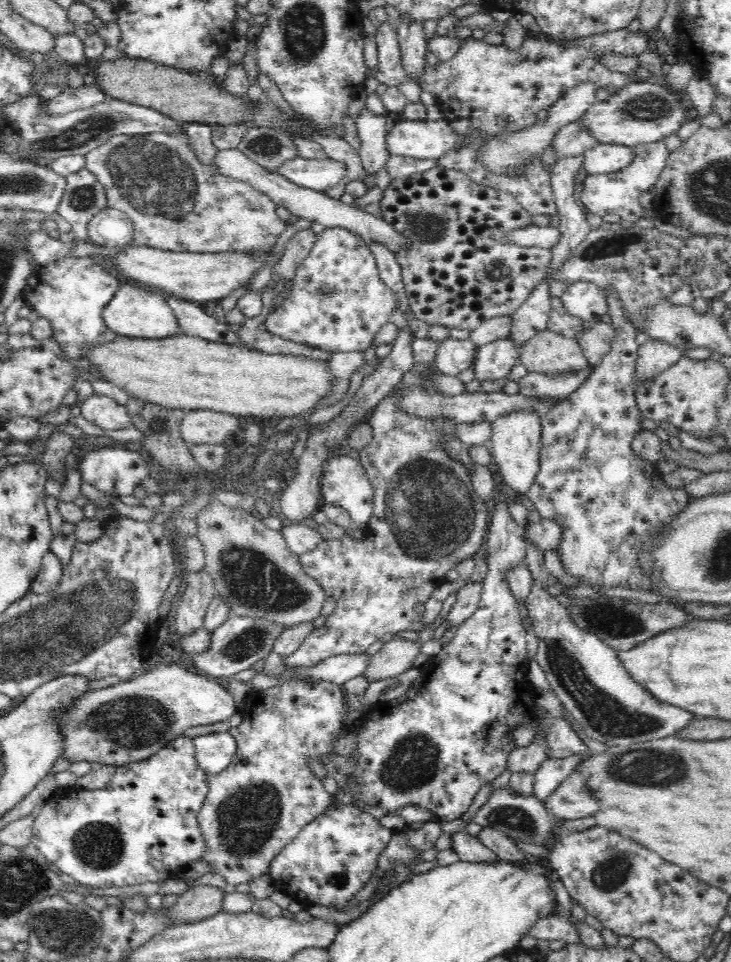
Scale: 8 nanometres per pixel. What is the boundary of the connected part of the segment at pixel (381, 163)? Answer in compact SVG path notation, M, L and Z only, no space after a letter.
M366 109L361 111L360 117L355 121L357 135L361 140L359 157L361 158L364 170L367 172L365 178L366 186L374 188L374 176L385 168L389 161L389 152L386 148L385 116L375 116Z

